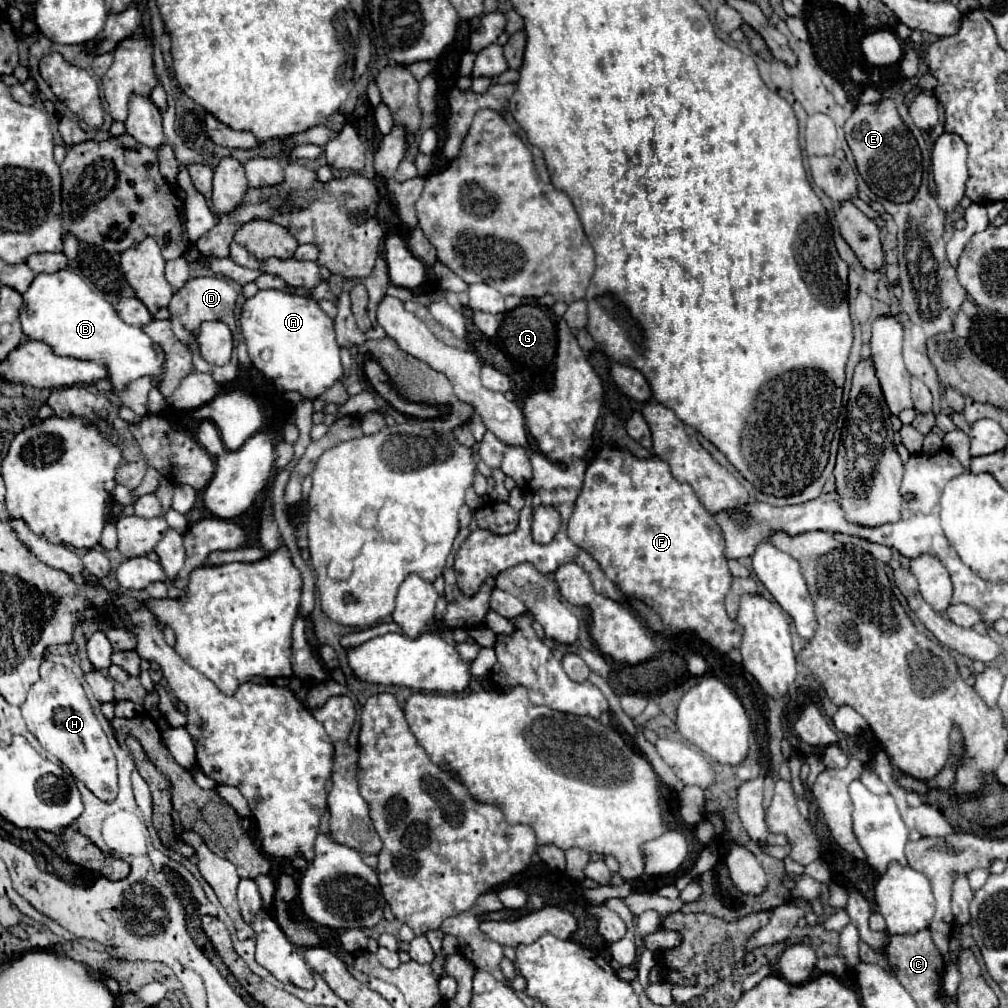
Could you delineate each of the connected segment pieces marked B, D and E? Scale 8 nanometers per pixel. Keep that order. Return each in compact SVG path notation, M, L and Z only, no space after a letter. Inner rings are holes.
M68 269L56 273L40 273L24 293L24 309L20 311L22 329L28 339L48 343L58 355L70 355L78 359L94 359L110 367L108 379L116 389L122 389L128 381L152 375L160 381L164 353L150 337L140 329L124 323L114 307L96 295L82 277Z
M208 275L196 277L196 279L190 279L186 281L186 285L174 293L170 305L168 305L168 311L170 311L170 321L172 321L172 331L176 333L178 341L184 341L184 347L188 347L188 351L192 353L192 361L196 365L196 371L204 371L204 373L210 373L214 377L216 383L224 385L224 383L230 383L234 377L236 377L236 371L238 371L238 357L234 353L232 361L226 365L226 367L210 367L210 363L206 363L200 353L198 353L198 347L196 347L196 341L194 341L194 335L188 335L190 331L198 329L200 323L204 321L224 321L232 331L236 331L236 321L234 321L234 305L237 302L238 293L232 286L231 281L222 275Z
M884 99L878 105L858 105L844 125L848 147L856 159L858 173L880 199L908 203L914 199L922 179L922 155L914 135L902 123L896 103Z

